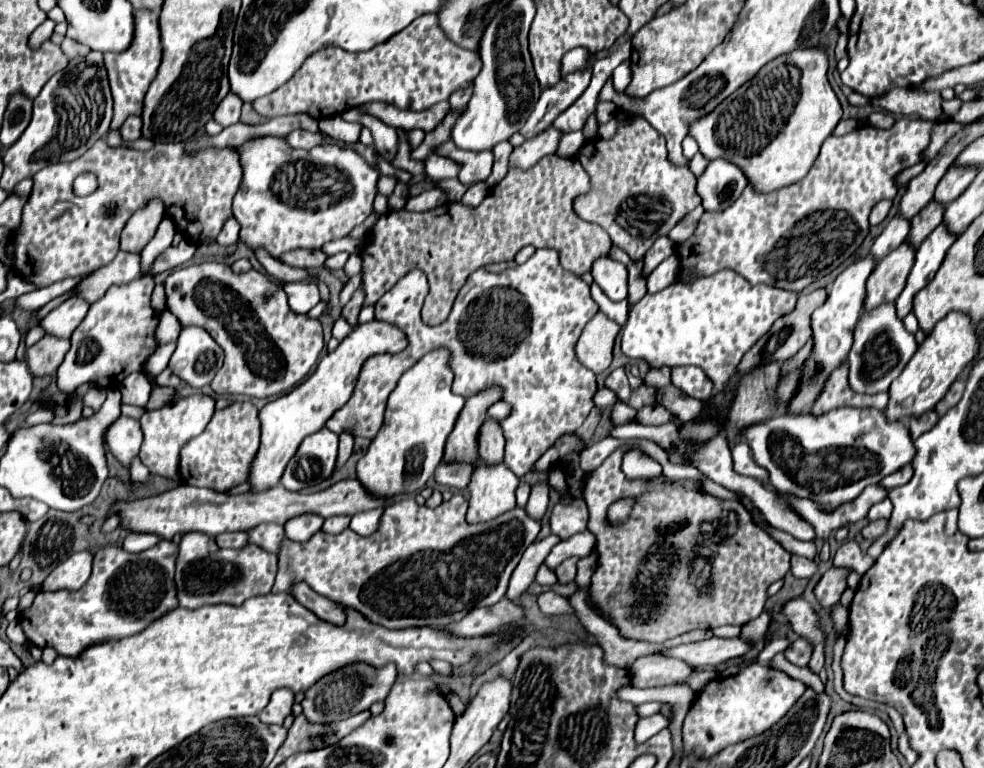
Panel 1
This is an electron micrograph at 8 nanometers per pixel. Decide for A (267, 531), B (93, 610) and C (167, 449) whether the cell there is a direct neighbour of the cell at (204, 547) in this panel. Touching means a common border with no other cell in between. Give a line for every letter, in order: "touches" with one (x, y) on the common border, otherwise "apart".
A: touches (263, 549)
B: touches (174, 577)
C: apart

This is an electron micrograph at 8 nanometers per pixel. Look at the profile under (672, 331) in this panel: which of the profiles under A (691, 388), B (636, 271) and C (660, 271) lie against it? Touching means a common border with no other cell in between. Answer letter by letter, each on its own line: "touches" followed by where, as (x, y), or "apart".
A: touches (701, 369)
B: touches (639, 300)
C: touches (663, 288)

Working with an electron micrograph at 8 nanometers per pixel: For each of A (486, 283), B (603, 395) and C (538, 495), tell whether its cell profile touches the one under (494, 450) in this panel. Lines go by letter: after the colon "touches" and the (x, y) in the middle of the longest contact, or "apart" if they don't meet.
A: touches (505, 440)
B: apart
C: apart

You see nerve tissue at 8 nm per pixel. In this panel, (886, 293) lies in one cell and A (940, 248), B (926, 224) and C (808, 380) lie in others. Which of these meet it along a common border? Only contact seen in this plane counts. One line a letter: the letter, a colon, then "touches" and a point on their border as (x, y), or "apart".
A: touches (907, 277)
B: touches (910, 245)
C: touches (865, 286)

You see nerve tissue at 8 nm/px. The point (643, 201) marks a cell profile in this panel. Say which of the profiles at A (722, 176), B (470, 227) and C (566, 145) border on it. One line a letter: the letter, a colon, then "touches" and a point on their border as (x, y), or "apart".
A: touches (697, 191)
B: touches (584, 193)
C: touches (581, 147)

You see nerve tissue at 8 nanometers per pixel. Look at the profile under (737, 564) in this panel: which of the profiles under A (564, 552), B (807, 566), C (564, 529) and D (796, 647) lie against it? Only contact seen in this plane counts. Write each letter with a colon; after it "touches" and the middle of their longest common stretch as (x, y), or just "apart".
A: touches (594, 534)
B: touches (790, 561)
C: touches (588, 512)
D: apart

